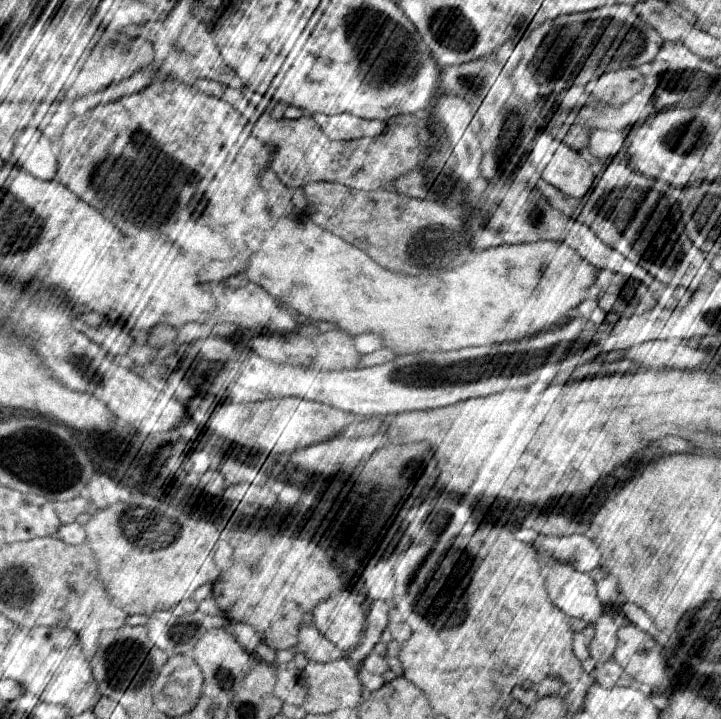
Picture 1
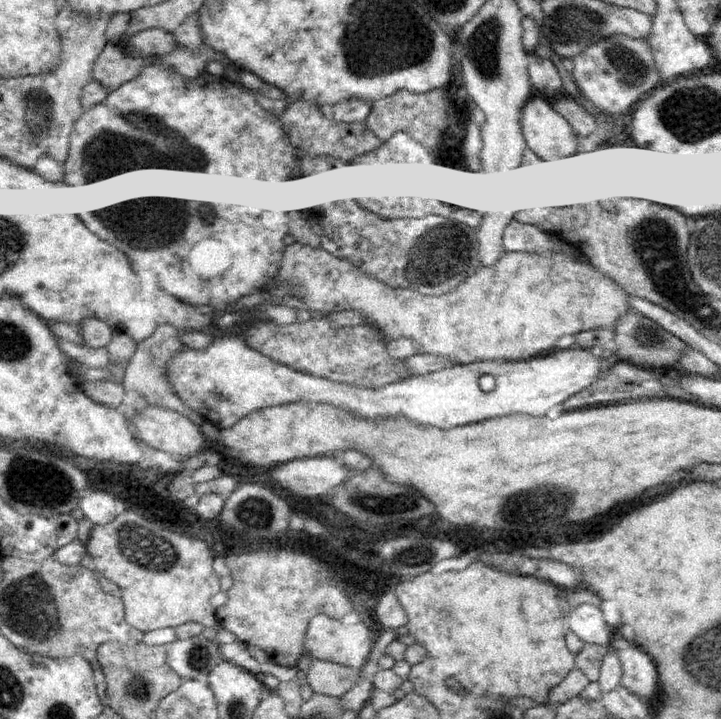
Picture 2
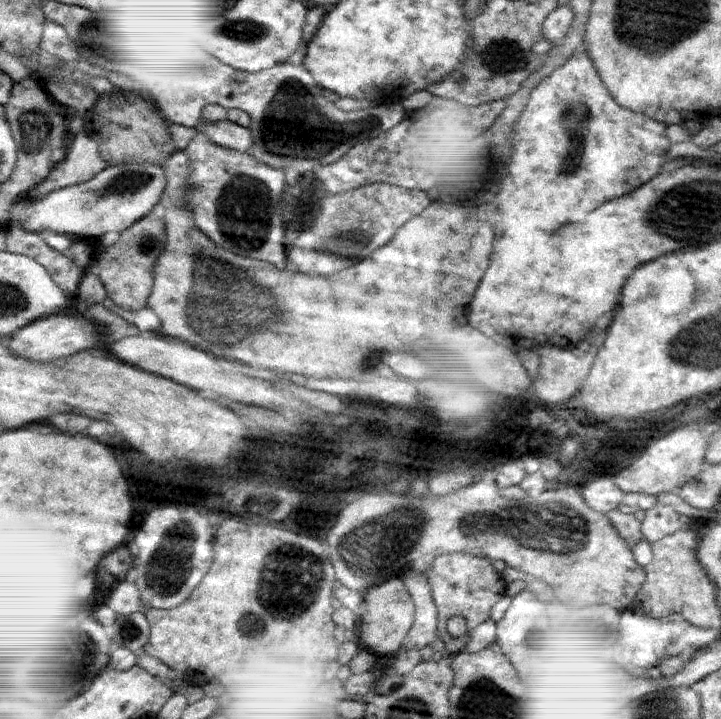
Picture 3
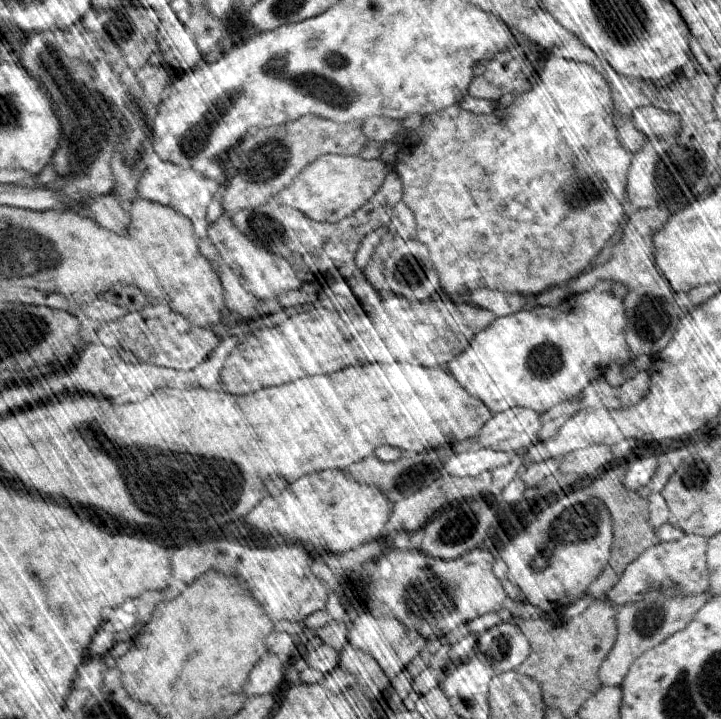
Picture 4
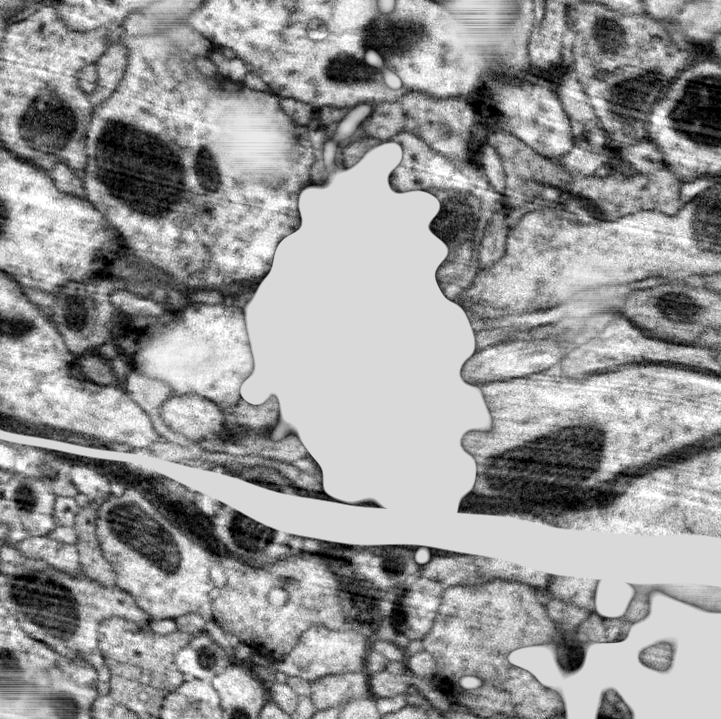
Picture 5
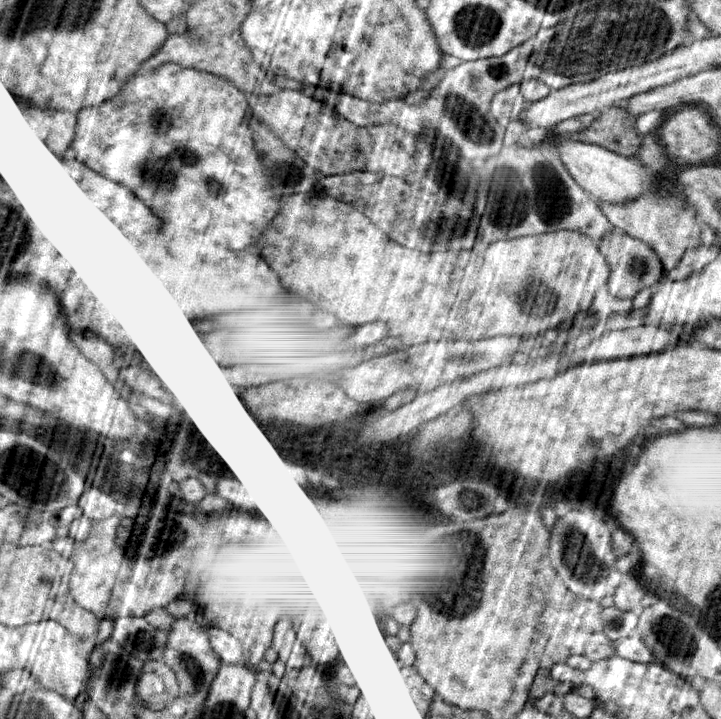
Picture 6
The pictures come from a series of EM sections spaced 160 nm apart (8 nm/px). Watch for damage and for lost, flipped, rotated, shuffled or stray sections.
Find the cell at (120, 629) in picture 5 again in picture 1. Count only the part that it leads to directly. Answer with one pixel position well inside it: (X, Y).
(128, 663)

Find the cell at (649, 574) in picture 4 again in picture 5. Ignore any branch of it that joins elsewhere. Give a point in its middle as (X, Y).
(64, 557)

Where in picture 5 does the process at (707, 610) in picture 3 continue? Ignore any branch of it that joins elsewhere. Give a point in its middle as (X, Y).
(66, 612)

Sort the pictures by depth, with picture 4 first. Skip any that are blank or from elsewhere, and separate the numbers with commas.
4, 5, 2, 1, 6, 3

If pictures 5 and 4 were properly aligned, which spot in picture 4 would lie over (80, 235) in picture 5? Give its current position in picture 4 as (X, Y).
(642, 247)

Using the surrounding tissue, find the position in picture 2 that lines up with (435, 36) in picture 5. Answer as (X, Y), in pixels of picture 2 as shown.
(427, 38)

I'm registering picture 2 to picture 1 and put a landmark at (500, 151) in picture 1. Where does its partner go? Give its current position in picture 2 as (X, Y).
(498, 129)

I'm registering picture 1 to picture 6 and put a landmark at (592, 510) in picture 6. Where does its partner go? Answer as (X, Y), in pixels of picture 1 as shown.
(569, 524)

